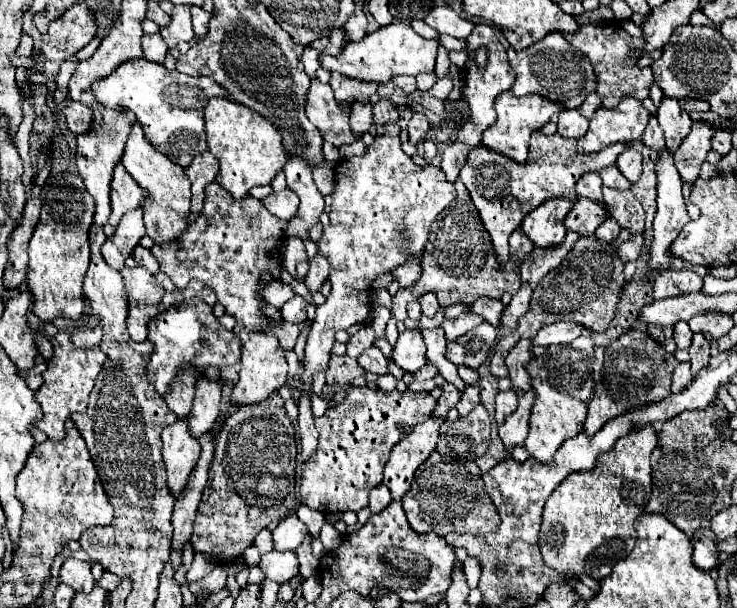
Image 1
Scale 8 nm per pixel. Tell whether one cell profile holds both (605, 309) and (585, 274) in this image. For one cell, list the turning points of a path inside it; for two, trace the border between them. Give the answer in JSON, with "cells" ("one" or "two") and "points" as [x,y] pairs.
{"cells":"one","points":[[597,292]]}

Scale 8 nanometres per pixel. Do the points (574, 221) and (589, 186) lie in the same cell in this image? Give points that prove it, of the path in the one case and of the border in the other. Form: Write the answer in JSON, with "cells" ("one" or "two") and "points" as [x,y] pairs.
{"cells":"two","points":[[578,196],[594,199],[594,202],[599,202],[602,203],[602,206],[606,206]]}

